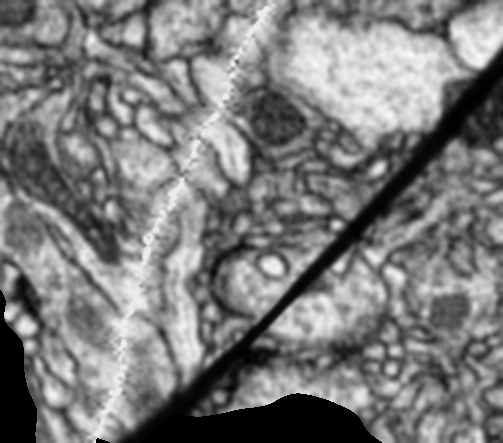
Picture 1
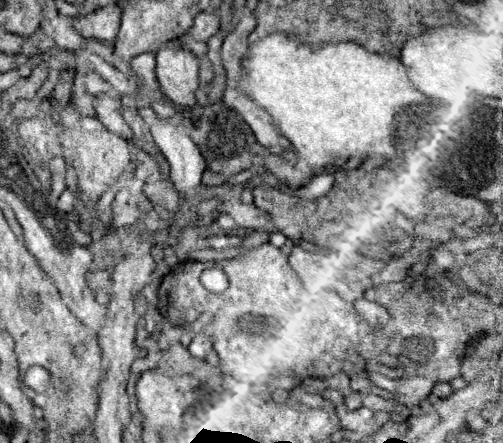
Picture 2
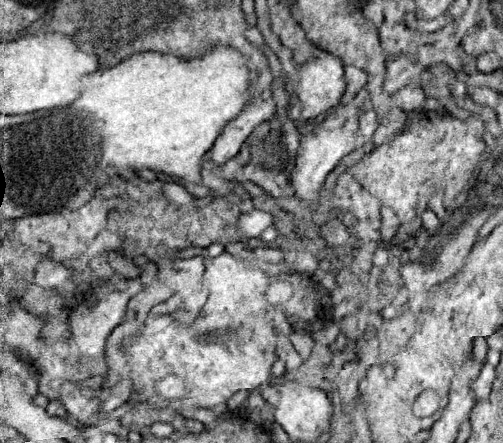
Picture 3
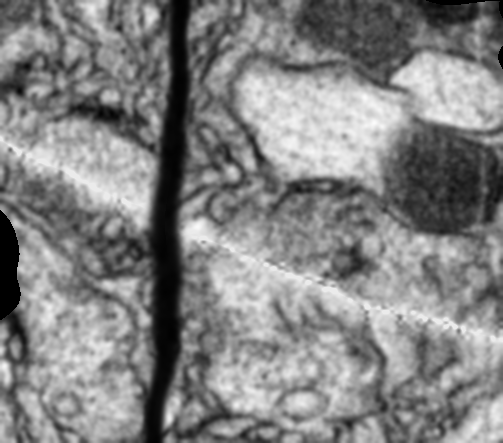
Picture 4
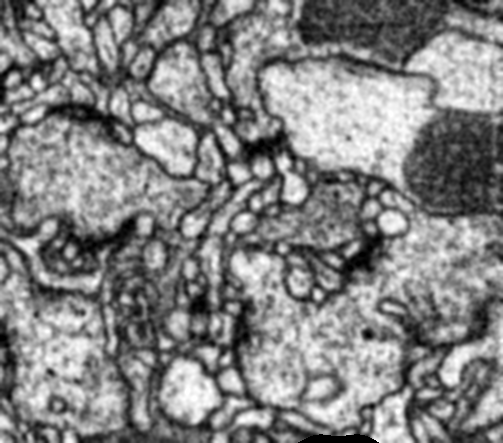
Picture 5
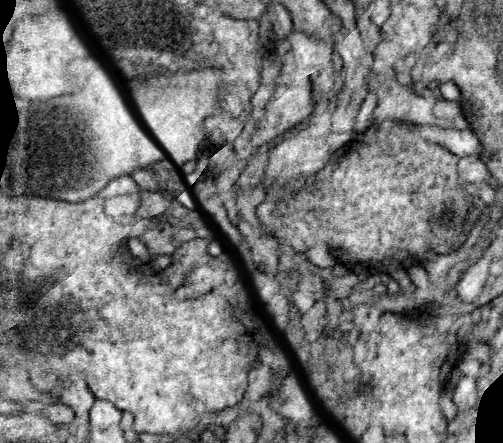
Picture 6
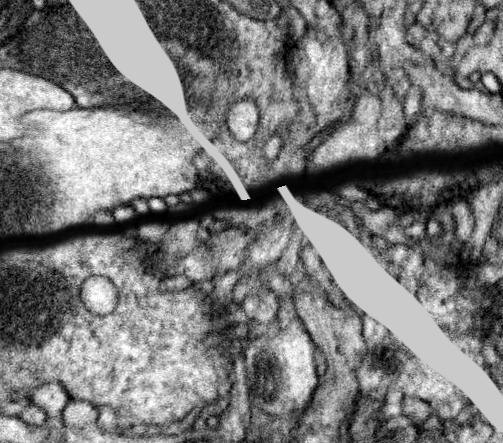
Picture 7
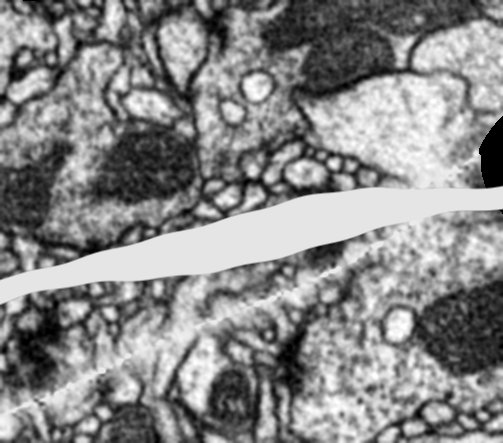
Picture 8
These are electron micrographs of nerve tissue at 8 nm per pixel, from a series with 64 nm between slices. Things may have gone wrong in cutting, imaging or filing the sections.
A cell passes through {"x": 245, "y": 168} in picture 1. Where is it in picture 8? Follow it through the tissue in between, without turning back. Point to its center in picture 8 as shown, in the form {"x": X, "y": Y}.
{"x": 153, "y": 106}

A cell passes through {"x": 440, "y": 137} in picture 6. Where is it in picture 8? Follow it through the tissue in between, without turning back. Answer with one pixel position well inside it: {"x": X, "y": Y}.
{"x": 3, "y": 116}

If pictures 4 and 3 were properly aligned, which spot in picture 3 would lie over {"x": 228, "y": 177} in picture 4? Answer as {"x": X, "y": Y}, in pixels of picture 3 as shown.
{"x": 236, "y": 172}

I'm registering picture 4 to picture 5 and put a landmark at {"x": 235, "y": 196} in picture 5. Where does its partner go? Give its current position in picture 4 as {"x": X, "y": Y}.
{"x": 194, "y": 198}

